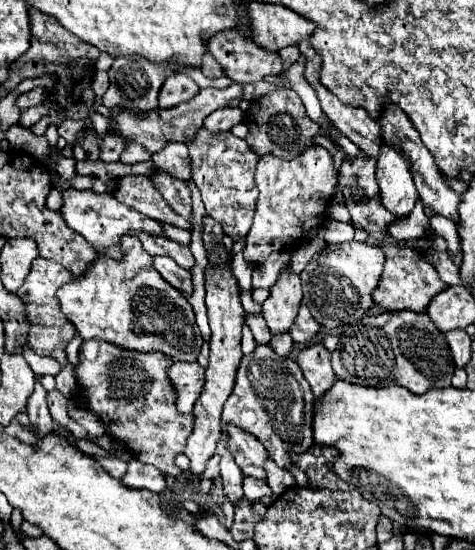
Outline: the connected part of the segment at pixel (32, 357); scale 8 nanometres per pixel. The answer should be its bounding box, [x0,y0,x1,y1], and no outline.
[23,345,61,375]

